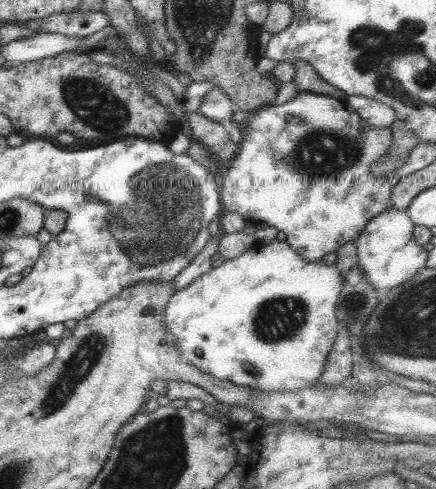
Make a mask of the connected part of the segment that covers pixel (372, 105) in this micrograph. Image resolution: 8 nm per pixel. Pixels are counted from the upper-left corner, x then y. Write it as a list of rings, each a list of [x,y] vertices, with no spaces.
[[[346,95],[343,101],[359,116],[364,128],[387,128],[396,119],[391,107],[373,99]]]

